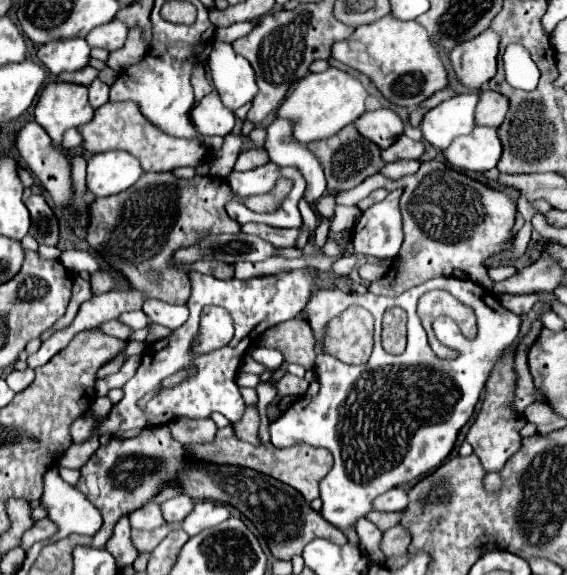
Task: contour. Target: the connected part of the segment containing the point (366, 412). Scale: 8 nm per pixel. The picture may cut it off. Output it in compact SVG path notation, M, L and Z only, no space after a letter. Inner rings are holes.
M433 278L397 298L377 296L371 292L359 296L337 288L317 288L311 292L303 312L309 316L307 320L311 322L311 328L319 332L325 328L327 320L347 310L351 304L367 308L375 318L375 344L371 358L361 366L349 366L319 352L315 360L315 374L321 386L319 394L309 402L305 402L303 396L297 398L291 408L269 426L271 444L277 448L309 444L315 448L327 448L333 454L333 468L319 482L323 500L321 516L339 530L355 526L357 518L371 512L371 502L379 494L441 466L453 450L459 430L469 422L489 376L485 346L493 352L495 348L507 348L515 342L521 326L521 316L503 308L481 284L463 278ZM435 288L447 290L477 316L477 336L471 342L465 342L467 348L461 350L455 360L441 360L433 354L415 312L417 300ZM391 306L403 308L409 316L407 350L399 356L385 354L381 348L381 318Z

